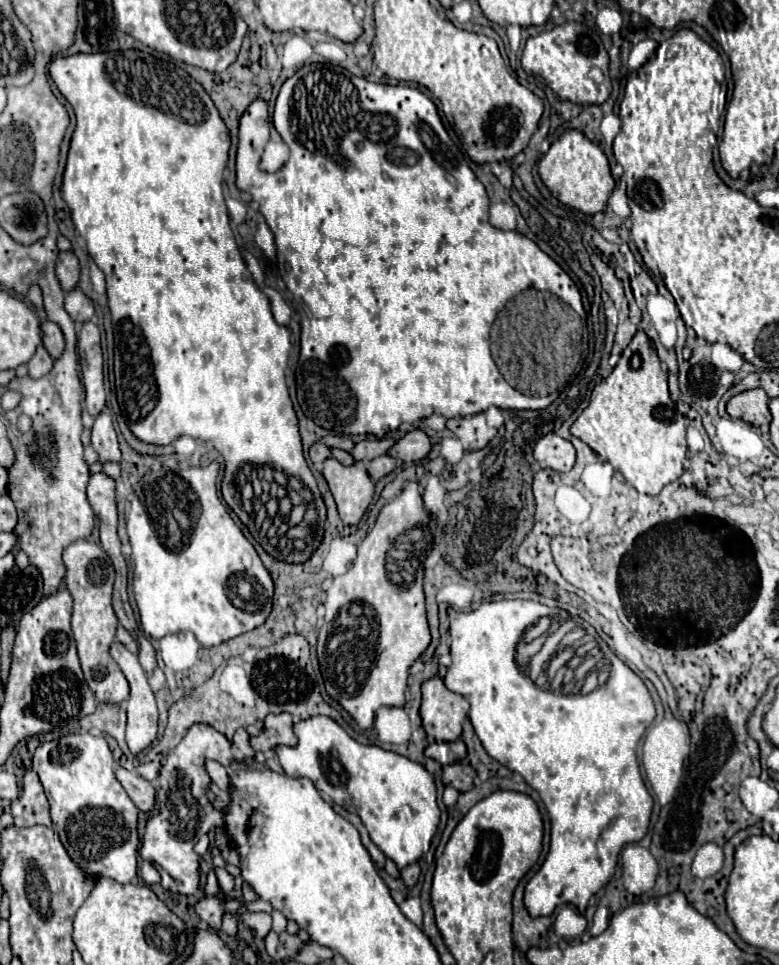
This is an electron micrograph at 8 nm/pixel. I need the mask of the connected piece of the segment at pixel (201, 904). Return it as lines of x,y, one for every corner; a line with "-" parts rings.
204,897
196,903
196,913
200,915
202,921
206,921
214,931
220,931
224,907
216,897

